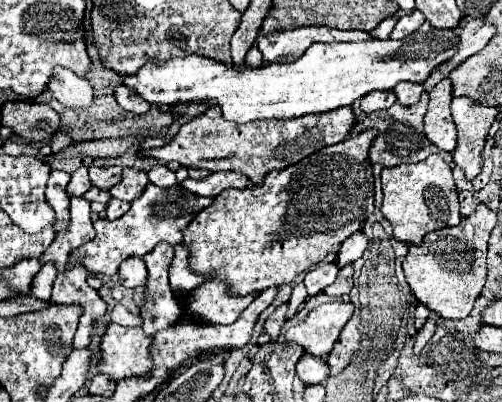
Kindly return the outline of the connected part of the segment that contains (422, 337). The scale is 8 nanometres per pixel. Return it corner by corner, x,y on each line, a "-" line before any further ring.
428,318
426,322
424,322
424,326
418,330
418,334
416,334
416,340
414,340
414,354
418,354
422,348
424,348
424,344
430,340
430,336
434,334
434,328
436,328
436,320
432,320
432,318

